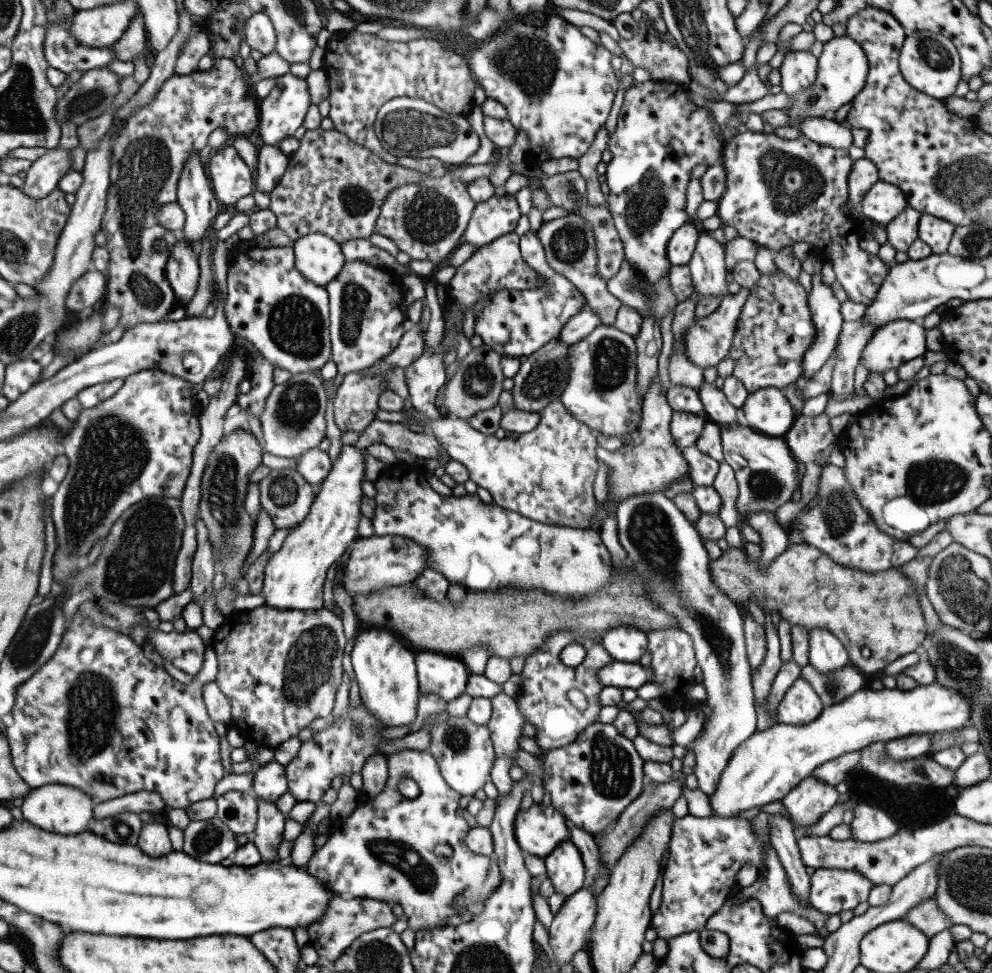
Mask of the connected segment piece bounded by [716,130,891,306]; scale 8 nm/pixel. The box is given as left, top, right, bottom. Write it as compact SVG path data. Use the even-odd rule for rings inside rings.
M742 131L739 134L736 134L725 142L723 151L720 153L719 164L722 165L726 174L725 189L717 204L717 213L716 216L721 220L722 227L732 227L737 231L738 237L745 238L750 242L755 243L769 249L772 253L779 251L779 249L784 246L790 246L793 243L805 242L812 244L815 252L819 252L821 260L825 263L829 263L833 267L834 279L839 282L841 288L845 291L846 300L851 302L856 302L857 304L864 304L867 306L872 298L875 296L883 277L889 272L891 265L885 265L881 263L878 255L867 255L864 251L859 249L858 239L851 238L850 232L852 228L853 219L850 217L843 216L841 214L841 205L847 202L847 188L846 188L846 178L849 174L849 171L852 167L851 158L847 154L847 149L845 148L831 148L830 146L823 146L817 144L808 138L805 138L803 134L799 135L797 139L783 139L777 137L777 135L769 135L764 133L754 133L753 131Z

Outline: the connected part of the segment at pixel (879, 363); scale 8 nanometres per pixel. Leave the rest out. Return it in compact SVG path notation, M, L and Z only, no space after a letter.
M894 320L887 322L877 329L869 338L866 345L861 349L860 362L867 368L868 375L871 373L882 374L887 369L895 369L905 361L915 357L922 357L925 348L925 332L919 321Z

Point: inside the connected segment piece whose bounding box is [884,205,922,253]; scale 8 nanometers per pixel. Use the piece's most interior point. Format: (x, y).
(902, 231)

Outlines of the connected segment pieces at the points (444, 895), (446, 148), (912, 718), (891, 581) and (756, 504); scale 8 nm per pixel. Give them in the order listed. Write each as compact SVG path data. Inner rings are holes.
M407 750L405 753L389 755L386 757L386 765L388 768L388 777L386 778L385 786L379 794L376 794L370 799L364 799L355 807L354 811L349 814L346 818L341 818L341 827L334 832L328 832L328 839L322 843L322 845L314 849L311 858L306 862L303 867L307 870L307 874L313 875L331 890L332 894L351 894L355 898L372 898L373 900L380 900L381 902L387 902L390 906L398 904L403 910L402 918L406 920L408 928L416 930L441 928L446 924L456 922L456 910L460 910L464 904L468 902L484 902L484 900L499 886L500 883L500 872L496 861L495 854L490 856L483 856L471 852L465 846L465 835L470 829L465 820L461 816L457 816L455 811L459 807L460 794L455 790L450 789L447 783L443 780L441 773L439 772L437 763L434 761L433 756L428 754L427 751ZM404 776L411 777L415 784L418 785L418 795L412 799L403 797L399 791L397 791L397 783L400 778Z
M395 97L384 102L376 112L373 130L380 145L393 156L433 157L445 167L466 164L477 149L479 139L465 116L453 115L411 97Z
M937 682L918 685L911 690L863 688L851 694L831 707L823 707L821 713L811 722L803 725L775 723L765 731L756 731L749 736L729 757L723 772L719 775L716 792L709 800L713 817L732 818L745 809L763 806L780 801L799 781L808 777L813 769L832 758L859 751L865 746L877 742L887 742L908 735L933 734L941 732L962 731L969 721L969 701L959 695L957 690L941 686Z
M789 542L786 550L775 556L765 569L760 568L759 558L748 563L743 548L729 547L717 560L710 561L710 575L714 585L741 611L747 611L747 600L755 598L762 612L770 614L777 608L781 619L786 620L790 626L799 624L802 628L805 626L833 630L835 638L847 650L849 662L863 673L883 670L899 656L918 651L926 638L925 622L917 603L917 593L909 579L901 573L900 567L891 567L883 572L865 572L833 562L814 546L803 542Z
M743 422L728 428L720 426L720 443L724 461L733 470L738 493L734 504L738 520L758 510L771 512L790 502L791 494L800 488L797 464L783 437L770 437L753 431Z

